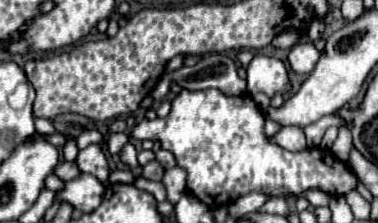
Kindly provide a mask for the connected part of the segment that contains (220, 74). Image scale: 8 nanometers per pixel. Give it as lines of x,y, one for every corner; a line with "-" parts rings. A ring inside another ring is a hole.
208,54
194,66
182,66
174,72
164,74
158,84
164,92
162,98
168,94
172,84
178,84
190,92
218,88
228,96
246,94
246,82
236,74
236,62
226,54

